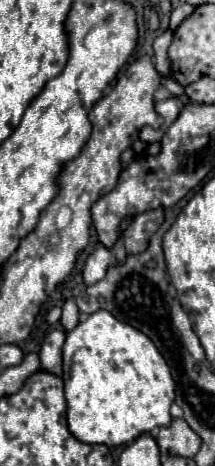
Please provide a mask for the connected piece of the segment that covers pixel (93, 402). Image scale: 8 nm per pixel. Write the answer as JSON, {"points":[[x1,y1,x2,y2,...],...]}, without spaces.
{"points":[[98,310,66,334,62,348,64,354,64,392,68,404,68,428,70,432,86,444,104,444,104,446,122,446,130,444,140,434,148,434,154,428,170,426,170,406,174,402,174,380,166,360,160,356,152,340,140,334,136,328,116,320,106,310]]}

